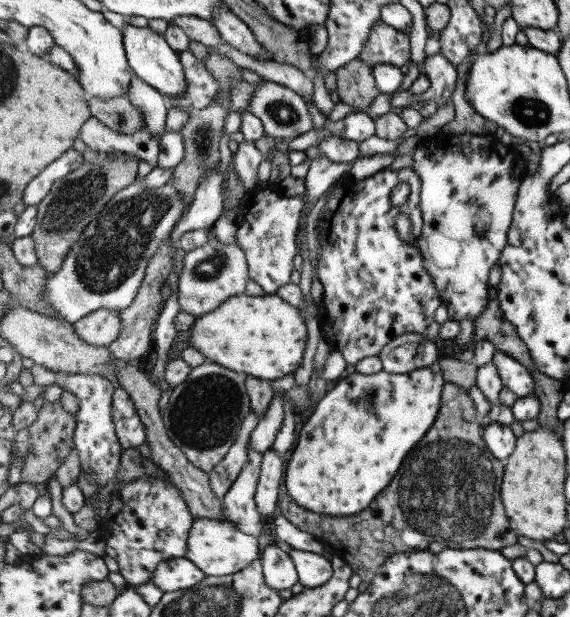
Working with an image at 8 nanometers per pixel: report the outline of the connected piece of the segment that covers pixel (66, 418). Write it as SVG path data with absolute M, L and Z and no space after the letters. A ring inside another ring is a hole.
M46 402L37 412L36 421L27 428L30 433L30 454L24 457L23 480L22 482L31 482L37 486L47 483L51 476L57 474L57 470L70 457L72 451L76 449L74 442L76 426L78 419L73 414L64 409L57 403Z

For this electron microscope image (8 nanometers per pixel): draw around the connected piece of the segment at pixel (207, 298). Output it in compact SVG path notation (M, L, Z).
M213 234L205 246L185 253L180 266L183 267L180 269L177 297L181 311L196 317L213 311L231 297L245 293L251 280L246 251L239 246L238 238L231 244L223 244Z

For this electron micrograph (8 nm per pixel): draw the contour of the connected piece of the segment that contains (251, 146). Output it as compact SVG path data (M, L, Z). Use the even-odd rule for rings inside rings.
M243 141L233 157L233 168L246 191L253 190L259 184L257 170L265 155L253 141Z

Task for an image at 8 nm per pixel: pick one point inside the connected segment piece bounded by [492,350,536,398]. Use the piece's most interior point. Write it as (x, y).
(518, 377)

